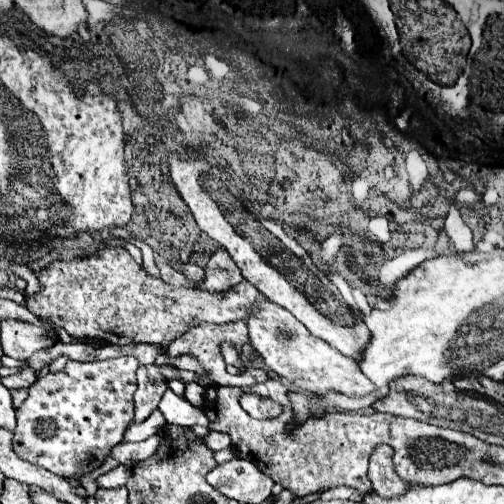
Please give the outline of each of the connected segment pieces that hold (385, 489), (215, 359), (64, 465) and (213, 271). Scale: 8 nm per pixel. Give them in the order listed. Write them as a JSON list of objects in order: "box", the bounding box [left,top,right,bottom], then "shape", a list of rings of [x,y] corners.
[{"box":[368,444,406,496],"shape":[[[380,444],[370,454],[368,478],[374,486],[374,492],[380,496],[398,496],[406,490],[404,480],[398,478],[392,466],[392,450],[386,444]]]},{"box":[166,320,256,388],"shape":[[[242,320],[240,322],[232,322],[232,324],[202,324],[202,326],[194,326],[192,330],[184,332],[180,338],[176,338],[170,344],[166,356],[168,358],[180,358],[180,356],[186,356],[186,354],[194,356],[206,370],[204,376],[198,374],[198,384],[204,386],[204,388],[230,386],[230,374],[226,374],[226,364],[224,364],[224,358],[222,358],[222,354],[218,350],[220,342],[224,342],[224,340],[230,340],[236,346],[236,350],[242,354],[242,358],[254,358],[256,356],[254,350],[250,350],[250,342],[246,338],[246,322],[242,322]]]},{"box":[14,356,138,478],"shape":[[[132,356],[108,358],[100,362],[68,362],[58,374],[46,374],[28,388],[28,398],[16,410],[18,426],[14,430],[14,450],[28,462],[46,468],[64,478],[76,478],[96,470],[112,446],[122,442],[128,424],[134,418],[138,360]]]},{"box":[198,250,244,294],"shape":[[[218,250],[210,256],[208,268],[204,272],[204,280],[198,284],[198,288],[218,294],[218,292],[232,290],[242,280],[244,280],[244,276],[240,274],[240,268],[234,264],[230,254],[226,254],[224,250]]]}]

